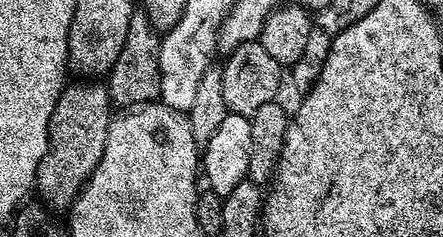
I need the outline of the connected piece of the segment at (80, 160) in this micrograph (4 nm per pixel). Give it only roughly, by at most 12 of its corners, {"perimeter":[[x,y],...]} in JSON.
{"perimeter":[[68,84],[36,192],[70,208],[104,155],[106,84]]}

